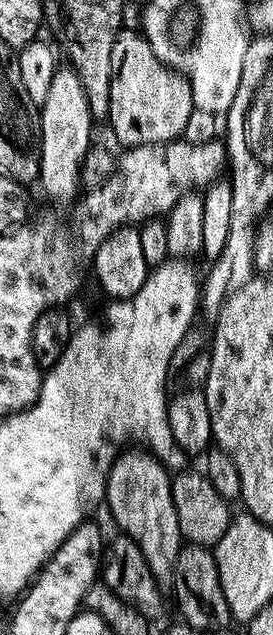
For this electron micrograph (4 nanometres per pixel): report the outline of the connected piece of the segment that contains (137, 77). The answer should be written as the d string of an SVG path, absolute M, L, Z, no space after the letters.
M138 30L120 31L113 45L113 77L107 114L116 141L128 148L178 140L186 132L194 110L191 82L187 76L160 60L146 36Z

